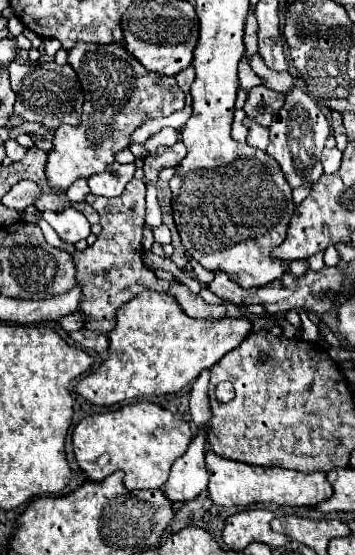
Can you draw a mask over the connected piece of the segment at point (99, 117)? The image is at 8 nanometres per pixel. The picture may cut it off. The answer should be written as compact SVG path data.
M77 45L69 51L69 65L77 71L79 81L83 85L85 93L85 105L83 105L83 117L79 127L61 125L53 135L53 147L47 151L47 165L45 165L45 177L47 185L55 193L65 193L71 183L75 183L81 177L91 177L93 173L103 173L107 165L115 161L115 155L129 147L131 133L143 125L151 117L169 117L175 111L181 111L185 107L185 93L179 89L175 77L167 77L161 73L151 73L131 57L123 45Z

